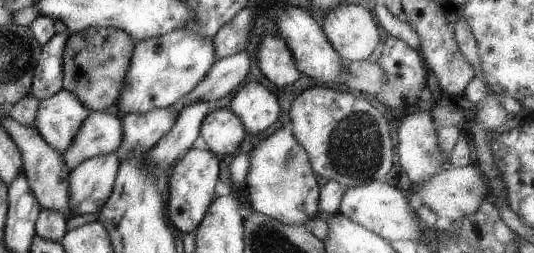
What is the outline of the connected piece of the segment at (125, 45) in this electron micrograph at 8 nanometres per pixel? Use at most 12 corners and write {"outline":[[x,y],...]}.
{"outline":[[91,26],[69,34],[62,88],[112,110],[133,38]]}

